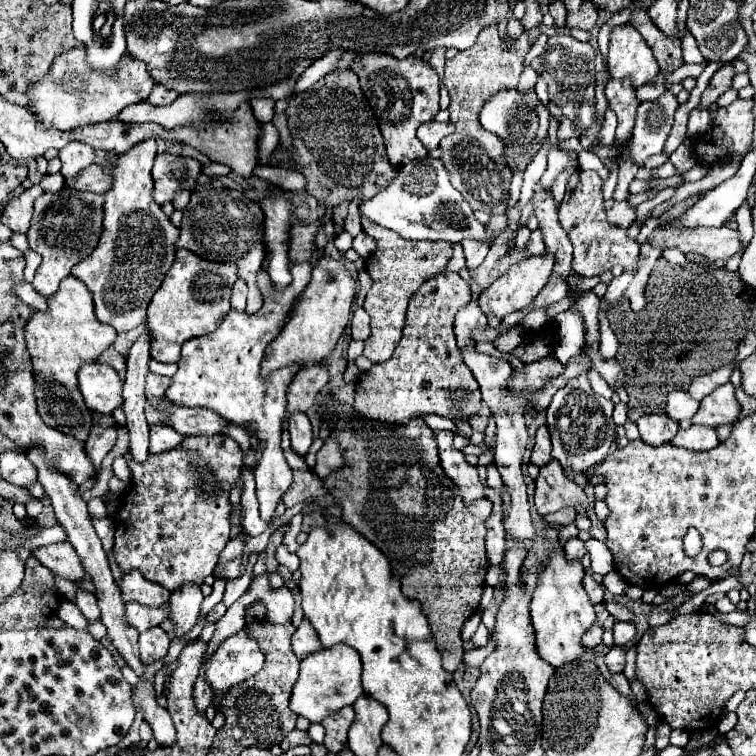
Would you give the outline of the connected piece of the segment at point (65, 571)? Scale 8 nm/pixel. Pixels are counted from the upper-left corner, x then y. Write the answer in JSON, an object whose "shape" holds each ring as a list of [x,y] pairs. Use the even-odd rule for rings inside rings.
{"shape":[[[60,542],[60,544],[48,544],[42,548],[36,548],[32,552],[52,574],[78,582],[86,576],[84,566],[80,564],[80,558],[74,550],[74,546],[70,546],[70,542]]]}

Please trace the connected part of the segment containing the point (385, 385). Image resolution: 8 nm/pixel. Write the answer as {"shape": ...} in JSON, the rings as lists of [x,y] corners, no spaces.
{"shape":[[[438,274],[418,288],[418,294],[410,298],[402,340],[394,356],[382,364],[376,364],[372,370],[362,372],[356,382],[354,412],[358,414],[358,418],[376,420],[384,424],[406,424],[408,420],[422,414],[438,414],[438,416],[452,418],[454,422],[470,420],[470,416],[478,410],[482,402],[480,388],[474,376],[470,374],[470,368],[464,364],[462,354],[456,348],[456,340],[452,332],[456,312],[464,308],[470,300],[472,300],[470,286],[458,274]]]}

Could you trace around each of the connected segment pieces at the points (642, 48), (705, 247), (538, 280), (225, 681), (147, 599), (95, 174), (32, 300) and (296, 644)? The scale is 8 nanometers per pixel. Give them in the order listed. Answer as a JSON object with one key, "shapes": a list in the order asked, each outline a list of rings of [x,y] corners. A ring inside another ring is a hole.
{"shapes":[[[[632,24],[612,28],[608,72],[610,78],[632,76],[636,88],[650,82],[660,72],[650,46]]],[[[726,226],[720,228],[698,228],[692,232],[676,234],[672,230],[656,228],[648,242],[658,248],[672,248],[676,246],[684,254],[698,254],[710,262],[728,260],[734,254],[744,252],[744,244],[740,242],[740,232],[730,230]]],[[[540,254],[540,256],[530,256],[530,258],[526,258],[526,260],[522,260],[520,264],[514,264],[514,266],[510,266],[510,270],[508,270],[508,274],[504,274],[504,276],[500,276],[496,282],[492,282],[482,294],[480,294],[480,308],[482,308],[482,312],[486,314],[486,316],[490,316],[490,314],[494,314],[496,318],[504,318],[504,316],[508,316],[510,312],[516,312],[516,310],[524,310],[526,306],[530,306],[530,302],[538,296],[538,292],[546,286],[546,282],[548,282],[548,278],[550,278],[550,274],[552,274],[552,266],[554,266],[554,262],[552,262],[552,258],[550,258],[550,254]]],[[[246,628],[226,638],[212,658],[206,662],[204,682],[214,692],[214,708],[220,708],[222,698],[228,694],[232,686],[252,678],[264,666],[264,652],[254,636],[248,634]]],[[[130,570],[130,572],[122,574],[122,578],[118,580],[118,586],[122,590],[124,602],[162,606],[170,600],[170,592],[166,588],[158,586],[156,582],[146,580],[142,574],[138,574],[138,570]]],[[[98,164],[88,166],[82,174],[78,174],[78,178],[74,180],[74,188],[76,190],[88,190],[88,192],[98,192],[104,194],[106,190],[110,190],[114,178],[112,178],[112,166],[104,168]]],[[[22,282],[22,284],[18,284],[18,298],[22,300],[22,302],[26,302],[28,306],[32,306],[34,310],[46,310],[48,308],[48,302],[46,302],[46,298],[42,298],[34,288],[32,288],[32,284],[28,284],[28,282]]],[[[306,618],[302,620],[302,624],[298,626],[296,634],[292,636],[292,652],[296,654],[298,660],[304,660],[308,658],[310,654],[318,652],[322,646],[320,646],[320,640],[318,640],[318,634],[316,630],[310,626],[310,622],[306,622]]]]}

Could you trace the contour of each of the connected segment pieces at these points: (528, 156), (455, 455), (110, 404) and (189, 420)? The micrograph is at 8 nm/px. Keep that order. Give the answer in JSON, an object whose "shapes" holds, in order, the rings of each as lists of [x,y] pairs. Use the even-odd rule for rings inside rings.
{"shapes":[[[[500,90],[480,110],[482,128],[496,134],[504,142],[504,148],[506,148],[504,162],[512,170],[512,174],[524,172],[530,160],[534,158],[534,152],[530,146],[536,142],[536,132],[538,132],[538,112],[536,112],[538,104],[540,100],[534,90],[528,94],[520,94],[518,90]],[[524,118],[528,118],[528,122],[524,122]]],[[[438,430],[436,438],[438,438],[438,450],[440,450],[440,464],[444,474],[460,488],[462,500],[466,504],[472,504],[480,498],[486,498],[484,486],[480,482],[480,476],[476,472],[476,466],[470,466],[464,460],[464,454],[458,450],[452,450],[452,434],[454,432],[444,432]]],[[[86,364],[78,372],[80,392],[84,394],[84,402],[92,412],[98,410],[116,410],[122,402],[122,386],[118,372],[108,364]]],[[[166,406],[166,416],[170,418],[170,426],[184,434],[202,434],[202,436],[214,436],[214,434],[226,434],[228,420],[220,414],[208,410],[208,408],[184,408],[184,406]]]]}

